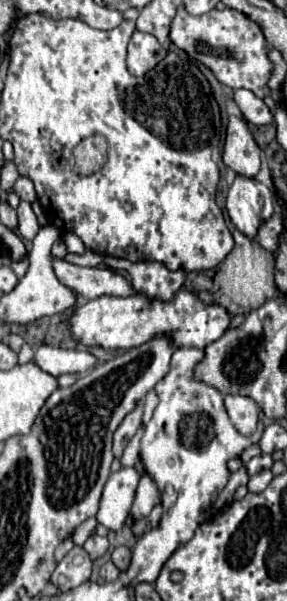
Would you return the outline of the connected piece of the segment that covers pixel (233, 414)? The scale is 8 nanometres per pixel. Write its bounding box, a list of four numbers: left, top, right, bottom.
[224,395,258,435]

